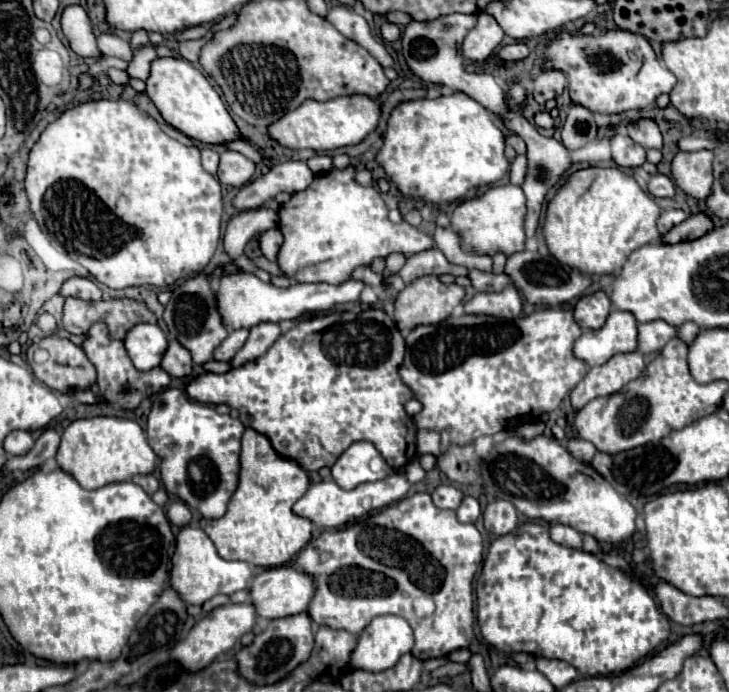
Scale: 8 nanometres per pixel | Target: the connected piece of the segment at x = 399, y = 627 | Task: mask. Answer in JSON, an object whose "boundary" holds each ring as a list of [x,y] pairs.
{"boundary":[[[376,617],[364,633],[358,635],[358,647],[352,653],[350,667],[364,671],[384,671],[398,663],[414,647],[412,627],[404,617]]]}

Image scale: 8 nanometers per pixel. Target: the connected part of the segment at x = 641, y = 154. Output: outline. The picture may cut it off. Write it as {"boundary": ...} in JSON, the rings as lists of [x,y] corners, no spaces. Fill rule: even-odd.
{"boundary":[[[616,133],[610,139],[610,147],[612,147],[612,159],[620,167],[640,167],[646,161],[646,149],[636,145],[628,135]]]}

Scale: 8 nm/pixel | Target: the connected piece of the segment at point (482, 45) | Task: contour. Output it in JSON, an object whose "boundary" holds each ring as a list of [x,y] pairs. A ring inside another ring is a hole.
{"boundary":[[[480,13],[476,27],[464,39],[462,53],[468,59],[484,61],[500,45],[502,37],[504,37],[504,31],[498,25],[498,21],[488,13]]]}

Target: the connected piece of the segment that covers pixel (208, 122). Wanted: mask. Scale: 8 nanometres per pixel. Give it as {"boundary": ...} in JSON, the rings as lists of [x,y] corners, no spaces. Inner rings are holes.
{"boundary":[[[158,57],[150,63],[150,77],[146,79],[146,93],[154,101],[156,109],[174,129],[184,135],[210,143],[222,145],[232,139],[240,139],[238,129],[224,107],[224,101],[216,93],[216,89],[208,83],[208,79],[186,59],[180,57]]]}

